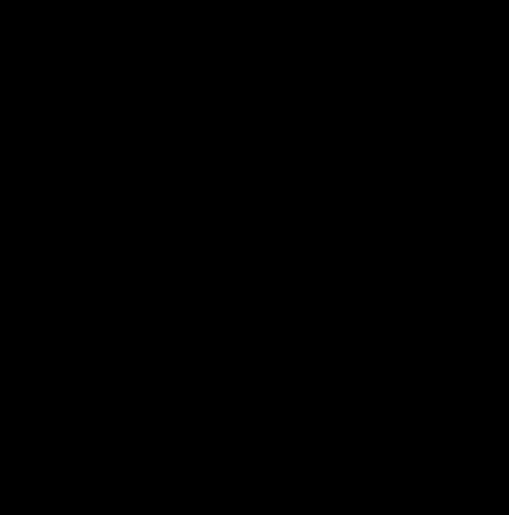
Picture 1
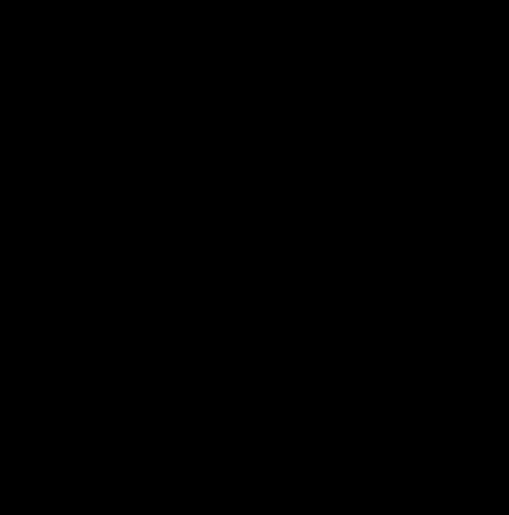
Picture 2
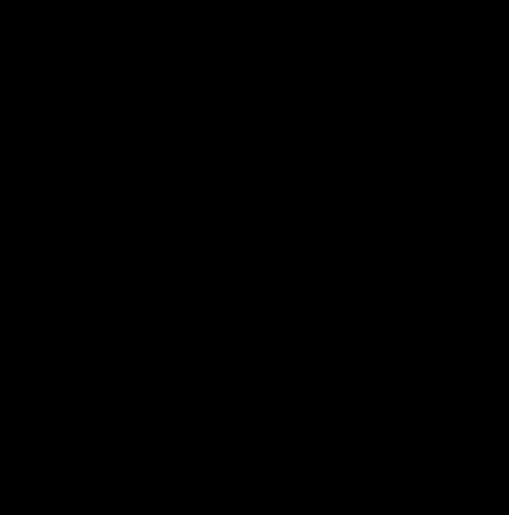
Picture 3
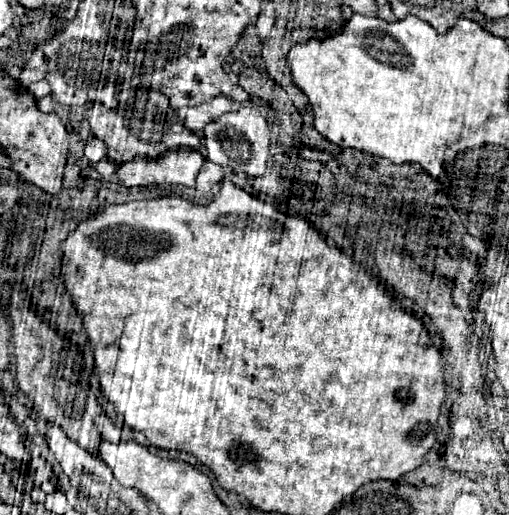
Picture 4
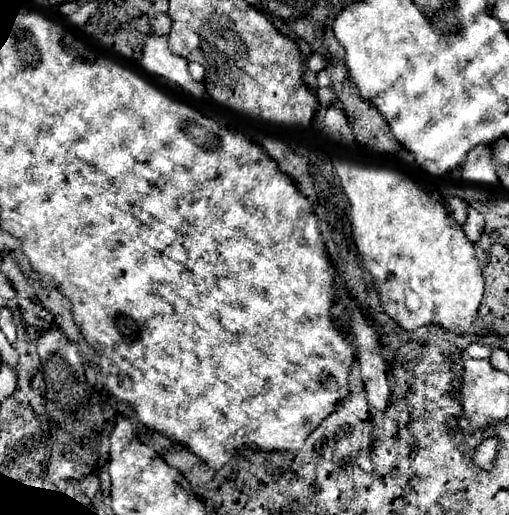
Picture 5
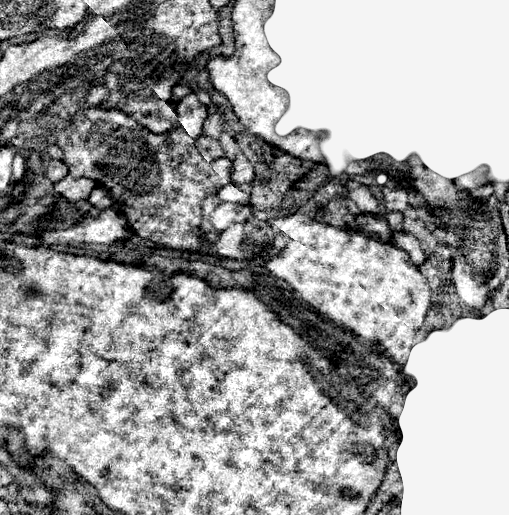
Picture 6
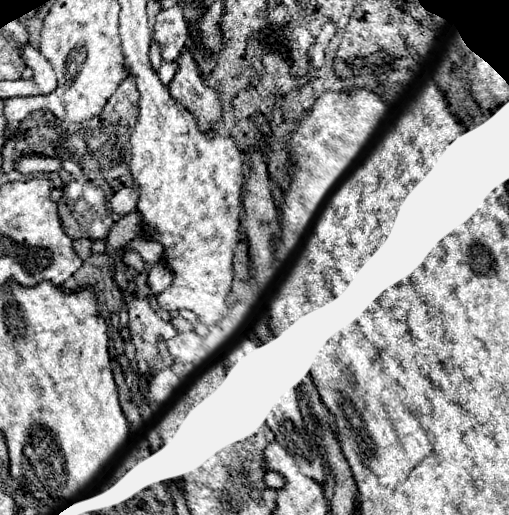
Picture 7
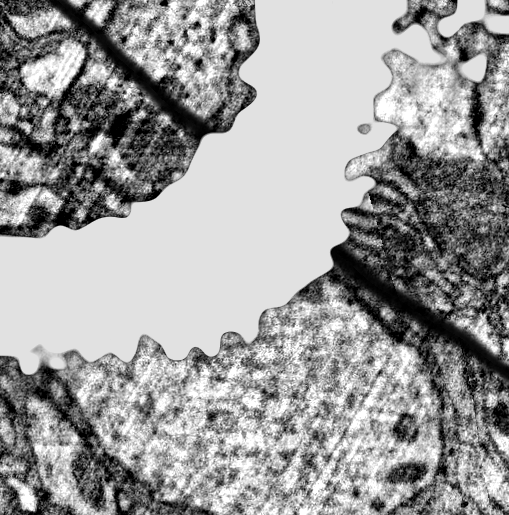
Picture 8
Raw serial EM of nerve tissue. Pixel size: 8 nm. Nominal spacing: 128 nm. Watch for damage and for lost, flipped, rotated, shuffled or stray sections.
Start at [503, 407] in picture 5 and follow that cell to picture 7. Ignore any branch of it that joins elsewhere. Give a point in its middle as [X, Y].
[169, 28]

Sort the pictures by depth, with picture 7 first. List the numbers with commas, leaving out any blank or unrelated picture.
7, 5, 6, 8, 4

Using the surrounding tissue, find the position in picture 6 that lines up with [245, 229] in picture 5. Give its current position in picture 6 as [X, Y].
[213, 347]

